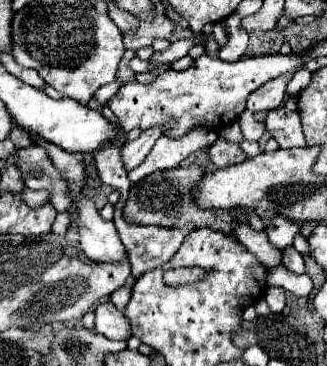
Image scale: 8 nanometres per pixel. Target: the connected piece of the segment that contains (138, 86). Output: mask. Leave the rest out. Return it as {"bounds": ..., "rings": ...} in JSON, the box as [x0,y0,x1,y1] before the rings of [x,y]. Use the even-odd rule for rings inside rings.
{"bounds":[107,51,309,137],"rings":[[[309,51],[291,53],[291,55],[263,55],[239,59],[235,63],[227,63],[219,57],[209,57],[203,53],[193,61],[193,65],[185,71],[161,71],[153,83],[145,85],[137,79],[125,83],[117,95],[107,101],[107,107],[115,113],[121,127],[129,133],[131,129],[151,129],[159,127],[165,137],[183,137],[195,127],[227,127],[237,121],[245,111],[245,99],[251,91],[261,87],[263,83],[293,71],[301,59],[305,59]]]}

